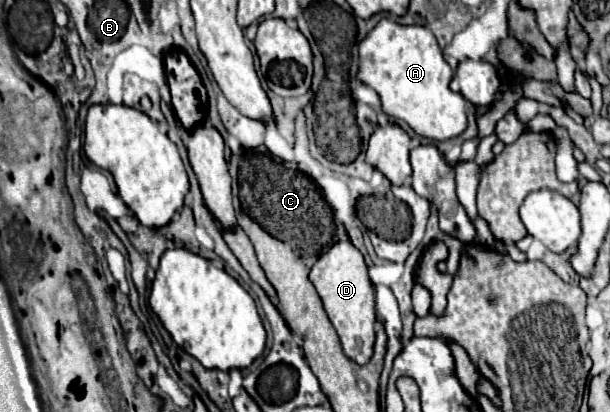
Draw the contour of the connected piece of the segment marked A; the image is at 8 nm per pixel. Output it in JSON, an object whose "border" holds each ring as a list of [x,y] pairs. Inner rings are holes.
{"border":[[[382,19],[364,41],[358,45],[360,49],[360,71],[358,79],[372,87],[380,99],[382,99],[382,111],[390,117],[406,121],[416,135],[432,141],[448,141],[456,139],[462,135],[468,127],[468,117],[466,117],[466,99],[450,91],[450,81],[452,81],[452,69],[442,57],[442,49],[436,43],[436,37],[420,25],[398,25],[390,19]]]}

